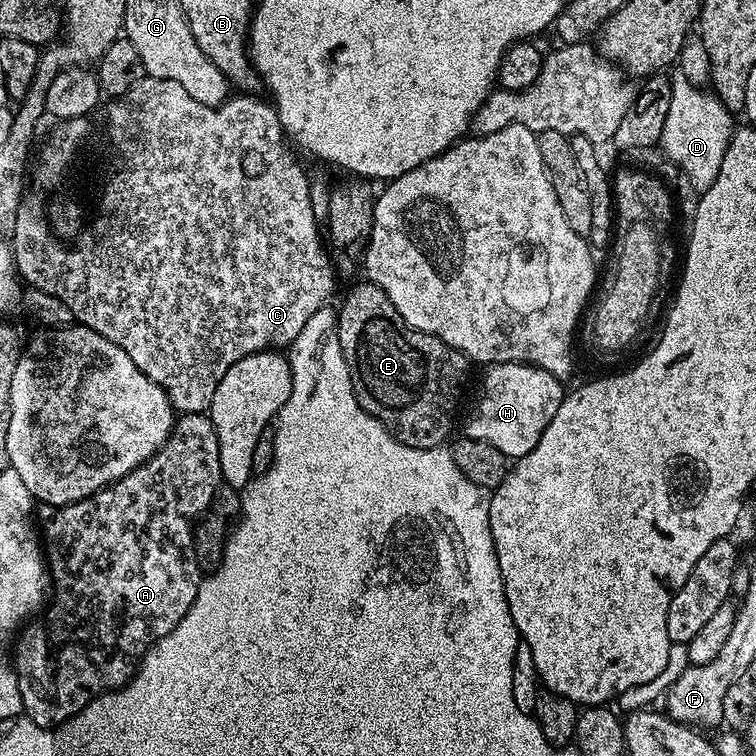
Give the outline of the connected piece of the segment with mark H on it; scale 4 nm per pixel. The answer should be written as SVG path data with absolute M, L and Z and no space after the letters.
M493 364L485 367L484 381L480 384L480 397L462 428L463 435L490 442L509 458L530 454L542 438L542 430L550 426L558 406L566 395L561 377L550 374L533 364Z

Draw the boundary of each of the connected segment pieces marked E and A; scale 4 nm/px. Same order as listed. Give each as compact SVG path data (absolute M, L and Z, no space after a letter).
M363 283L354 285L338 304L338 338L350 366L354 394L398 442L415 448L441 447L449 439L452 411L460 387L468 380L470 361L446 342L414 330L377 284Z
M185 412L173 423L172 434L168 437L168 441L150 459L139 464L134 470L130 470L130 474L118 478L114 483L95 492L93 496L87 496L85 500L52 506L45 511L48 513L44 516L42 547L46 557L46 567L50 573L50 603L43 609L42 615L36 618L41 620L33 619L14 640L14 667L18 678L18 694L22 694L23 715L27 719L43 728L55 728L58 724L65 724L74 714L78 714L78 710L85 708L96 696L123 688L136 673L136 666L145 652L153 644L157 644L163 636L170 634L170 630L174 630L174 626L178 626L182 618L186 618L186 610L190 610L202 579L202 569L200 563L196 561L192 530L196 521L208 511L214 494L221 486L218 434L214 430L211 419L203 412Z

